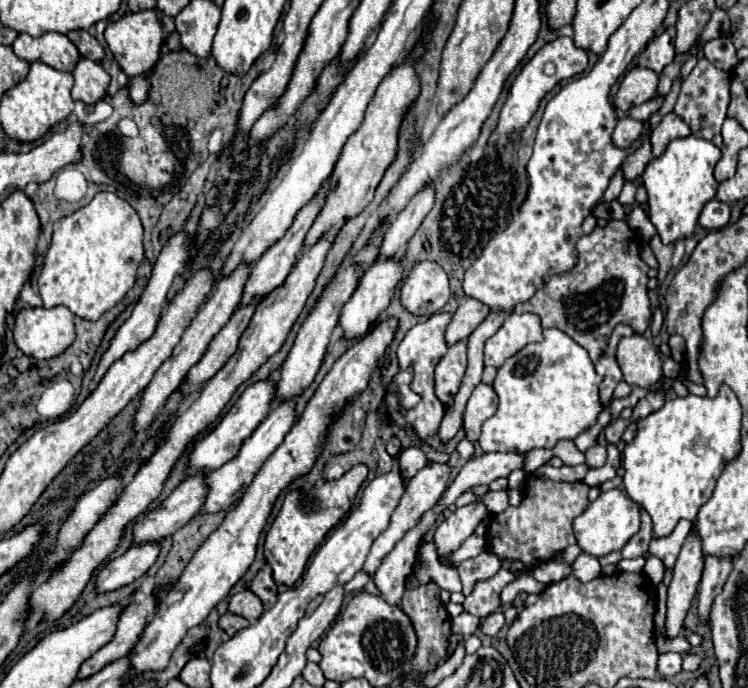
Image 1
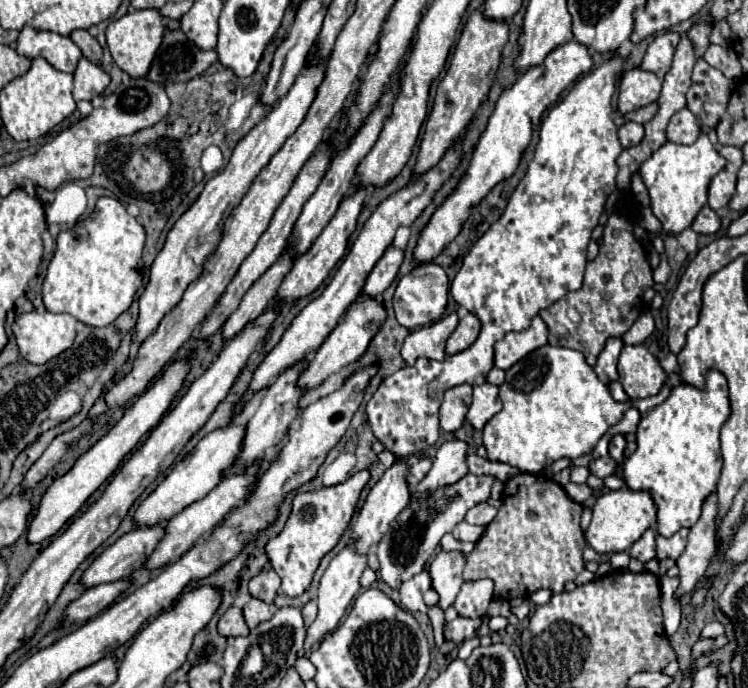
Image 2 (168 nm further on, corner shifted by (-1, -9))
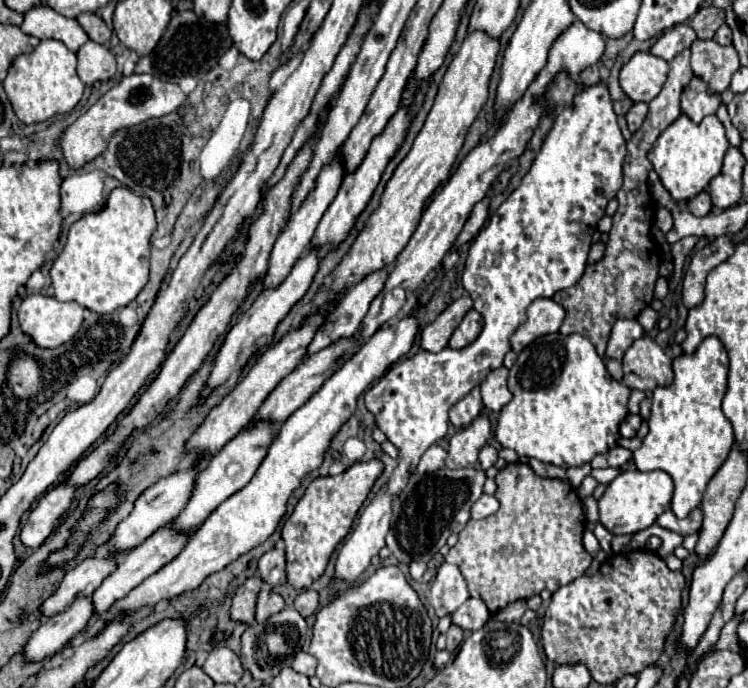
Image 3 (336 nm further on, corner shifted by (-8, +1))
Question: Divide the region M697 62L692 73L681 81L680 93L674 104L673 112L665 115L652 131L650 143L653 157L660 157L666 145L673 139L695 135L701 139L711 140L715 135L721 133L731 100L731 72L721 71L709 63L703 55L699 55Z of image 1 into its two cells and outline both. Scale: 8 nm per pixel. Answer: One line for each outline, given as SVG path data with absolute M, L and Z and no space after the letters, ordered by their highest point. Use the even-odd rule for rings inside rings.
M699 55L697 62L692 73L681 81L680 93L673 112L690 126L691 135L711 140L721 133L722 125L727 118L731 100L731 72L721 71L703 55Z
M671 112L665 115L659 125L654 128L650 137L653 157L660 157L664 148L673 139L681 139L691 135L690 126L681 119L679 115Z

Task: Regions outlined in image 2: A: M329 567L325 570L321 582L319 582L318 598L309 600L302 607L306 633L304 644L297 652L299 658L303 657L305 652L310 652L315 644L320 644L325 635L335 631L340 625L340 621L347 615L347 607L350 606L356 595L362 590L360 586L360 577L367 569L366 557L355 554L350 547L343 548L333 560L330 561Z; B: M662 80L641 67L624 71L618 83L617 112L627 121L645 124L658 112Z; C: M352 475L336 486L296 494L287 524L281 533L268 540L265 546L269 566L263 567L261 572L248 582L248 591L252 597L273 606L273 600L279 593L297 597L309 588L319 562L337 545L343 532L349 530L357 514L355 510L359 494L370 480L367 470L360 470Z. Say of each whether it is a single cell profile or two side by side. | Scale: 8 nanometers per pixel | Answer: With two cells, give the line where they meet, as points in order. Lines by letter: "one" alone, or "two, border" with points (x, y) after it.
A: two, border (316, 600), (317, 613), (315, 619), (307, 628)
B: two, border (656, 101), (628, 111), (624, 115)
C: two, border (269, 565), (280, 579), (279, 592)

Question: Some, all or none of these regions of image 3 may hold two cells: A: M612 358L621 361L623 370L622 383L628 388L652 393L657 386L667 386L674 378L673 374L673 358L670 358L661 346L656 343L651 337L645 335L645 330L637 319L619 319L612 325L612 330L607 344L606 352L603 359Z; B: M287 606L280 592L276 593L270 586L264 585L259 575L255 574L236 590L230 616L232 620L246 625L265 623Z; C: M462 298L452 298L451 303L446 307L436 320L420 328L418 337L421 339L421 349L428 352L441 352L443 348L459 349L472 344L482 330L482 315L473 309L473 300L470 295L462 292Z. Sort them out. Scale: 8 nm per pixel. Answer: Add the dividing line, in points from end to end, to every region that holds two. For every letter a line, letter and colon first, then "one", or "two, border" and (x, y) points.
A: two, border (645, 335), (639, 337), (625, 351), (622, 360)
B: two, border (265, 585), (259, 590), (256, 597), (255, 622)
C: two, border (472, 309), (463, 316), (451, 333), (447, 342), (448, 346)

